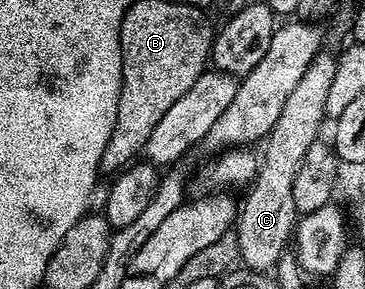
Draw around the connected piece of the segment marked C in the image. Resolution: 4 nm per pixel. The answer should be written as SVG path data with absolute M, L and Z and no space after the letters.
M322 49L286 99L282 113L264 140L264 156L258 159L256 177L247 188L248 196L239 204L234 234L240 250L239 262L247 270L268 273L275 268L280 255L293 238L298 212L294 205L294 173L302 157L319 138L320 123L325 120L326 99L337 73L337 56Z

